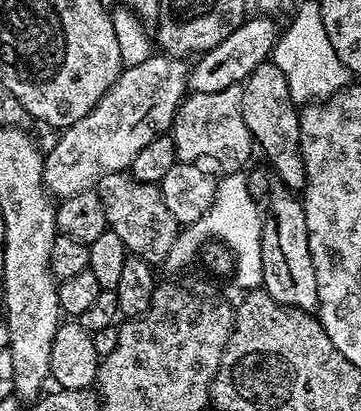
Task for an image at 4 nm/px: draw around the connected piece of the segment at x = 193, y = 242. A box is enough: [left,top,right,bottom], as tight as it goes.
[166,172,263,291]

